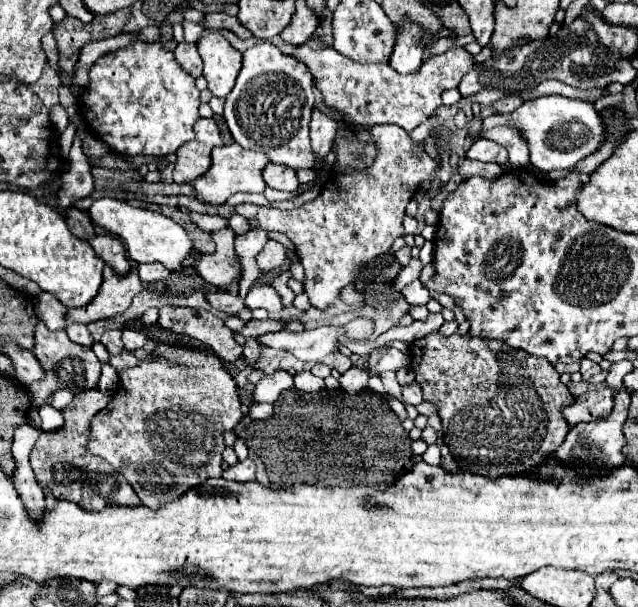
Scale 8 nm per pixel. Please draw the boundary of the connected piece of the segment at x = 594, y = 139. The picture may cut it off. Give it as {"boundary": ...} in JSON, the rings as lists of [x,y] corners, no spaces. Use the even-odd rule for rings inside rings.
{"boundary":[[[561,95],[529,99],[511,113],[495,113],[483,119],[483,127],[495,125],[519,129],[519,133],[523,133],[523,139],[527,141],[531,165],[535,165],[541,171],[571,169],[577,161],[591,155],[605,143],[605,127],[599,113],[593,109],[593,103]]]}

